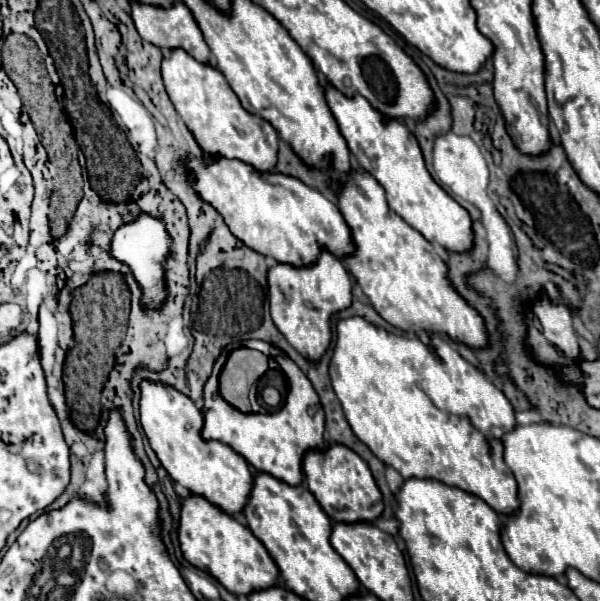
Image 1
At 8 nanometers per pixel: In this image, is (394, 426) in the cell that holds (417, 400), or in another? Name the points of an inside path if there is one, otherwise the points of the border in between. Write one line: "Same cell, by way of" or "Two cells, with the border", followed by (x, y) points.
Same cell, by way of (397, 407)

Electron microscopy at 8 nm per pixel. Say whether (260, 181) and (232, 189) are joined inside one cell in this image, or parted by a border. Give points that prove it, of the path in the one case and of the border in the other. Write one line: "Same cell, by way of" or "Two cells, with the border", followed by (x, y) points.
Same cell, by way of (261, 191)

